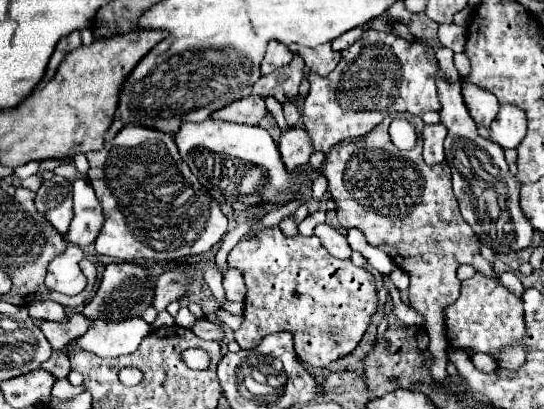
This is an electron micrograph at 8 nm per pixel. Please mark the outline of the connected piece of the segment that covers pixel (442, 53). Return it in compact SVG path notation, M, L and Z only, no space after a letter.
M438 47L438 49L436 49L436 59L440 61L442 69L452 77L452 81L462 81L462 77L460 77L460 75L458 75L458 71L454 69L452 55L454 55L454 53L452 53L448 47Z

